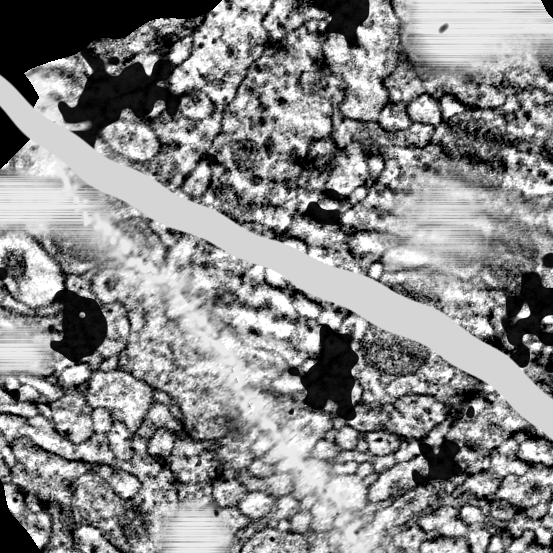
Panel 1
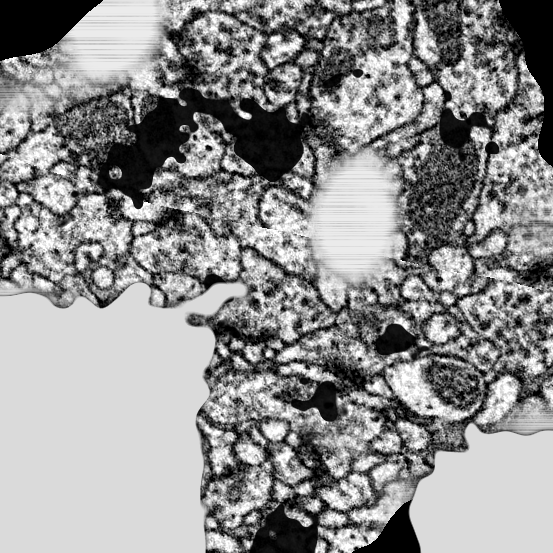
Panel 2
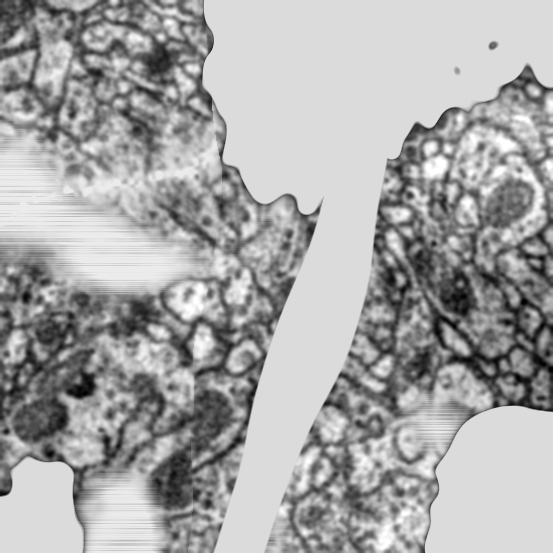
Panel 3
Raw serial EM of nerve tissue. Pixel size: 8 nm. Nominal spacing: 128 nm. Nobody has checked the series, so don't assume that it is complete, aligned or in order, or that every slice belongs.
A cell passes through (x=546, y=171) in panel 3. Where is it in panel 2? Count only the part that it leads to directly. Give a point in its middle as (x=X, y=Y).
(x=214, y=541)

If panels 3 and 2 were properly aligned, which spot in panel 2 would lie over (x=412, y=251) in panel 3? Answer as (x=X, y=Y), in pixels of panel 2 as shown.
(x=255, y=371)

